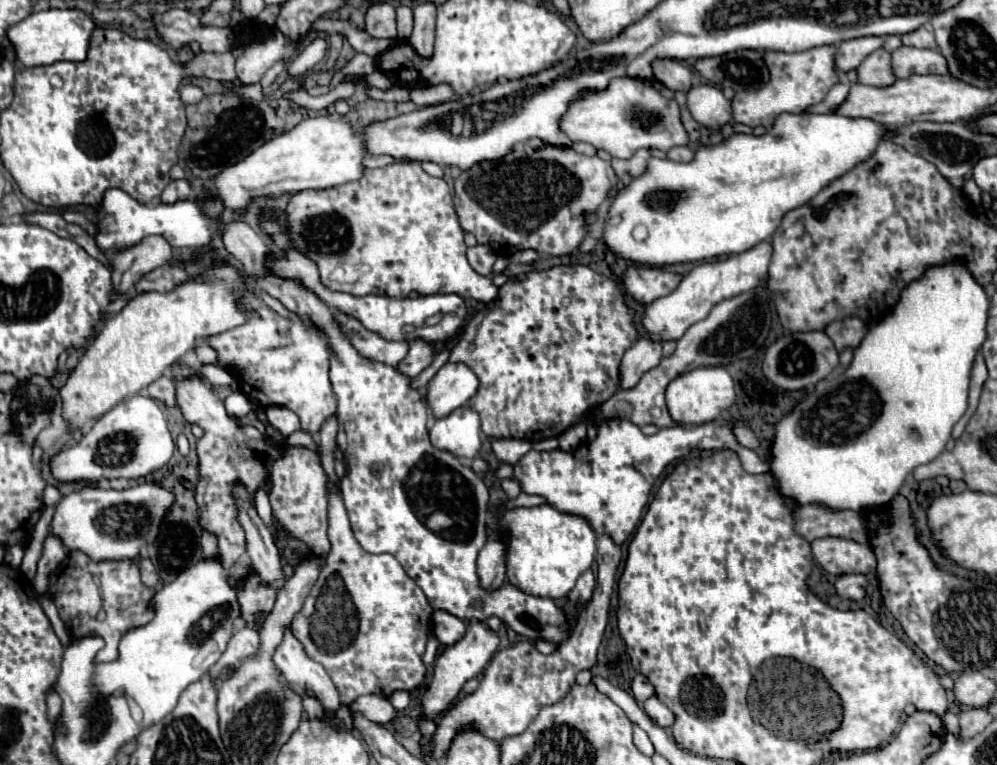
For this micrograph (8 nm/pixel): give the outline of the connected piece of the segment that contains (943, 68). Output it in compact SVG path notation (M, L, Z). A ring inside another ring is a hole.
M900 47L892 53L892 69L898 79L910 77L912 73L936 73L948 75L946 59L940 51L916 49L916 47Z

